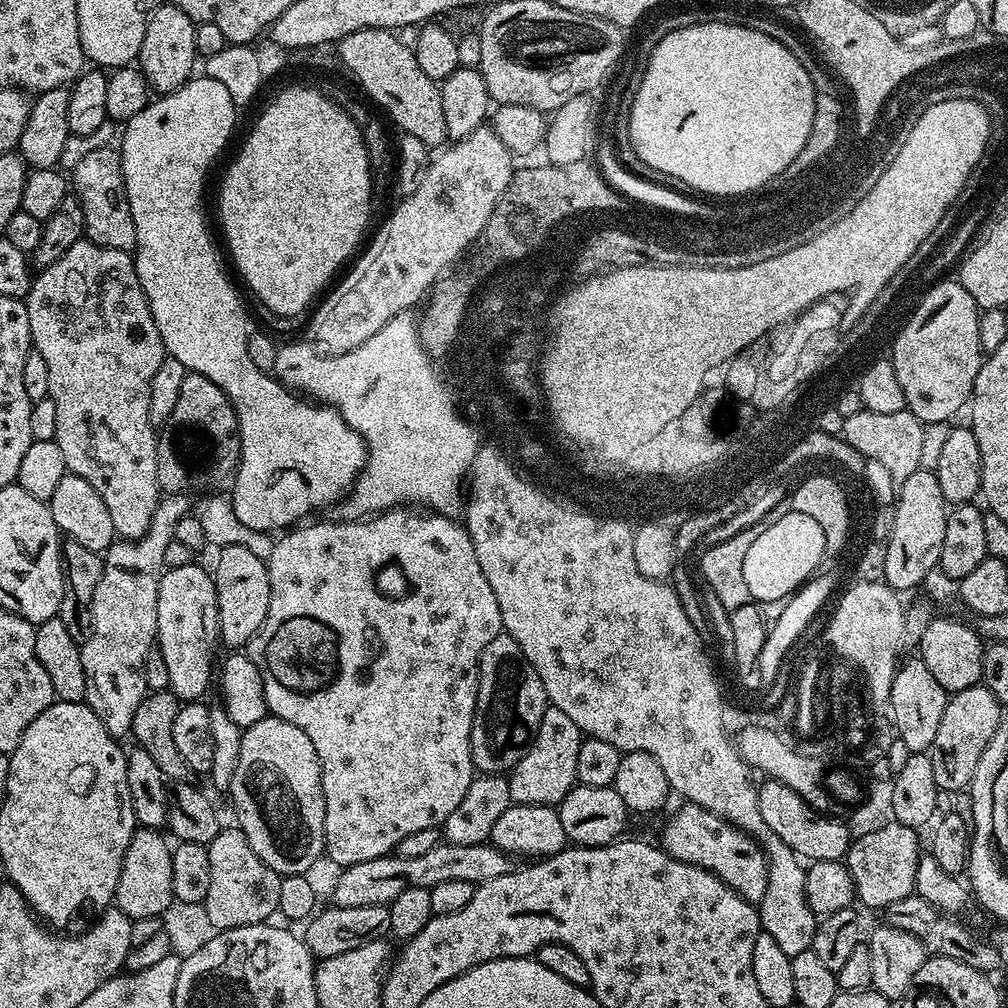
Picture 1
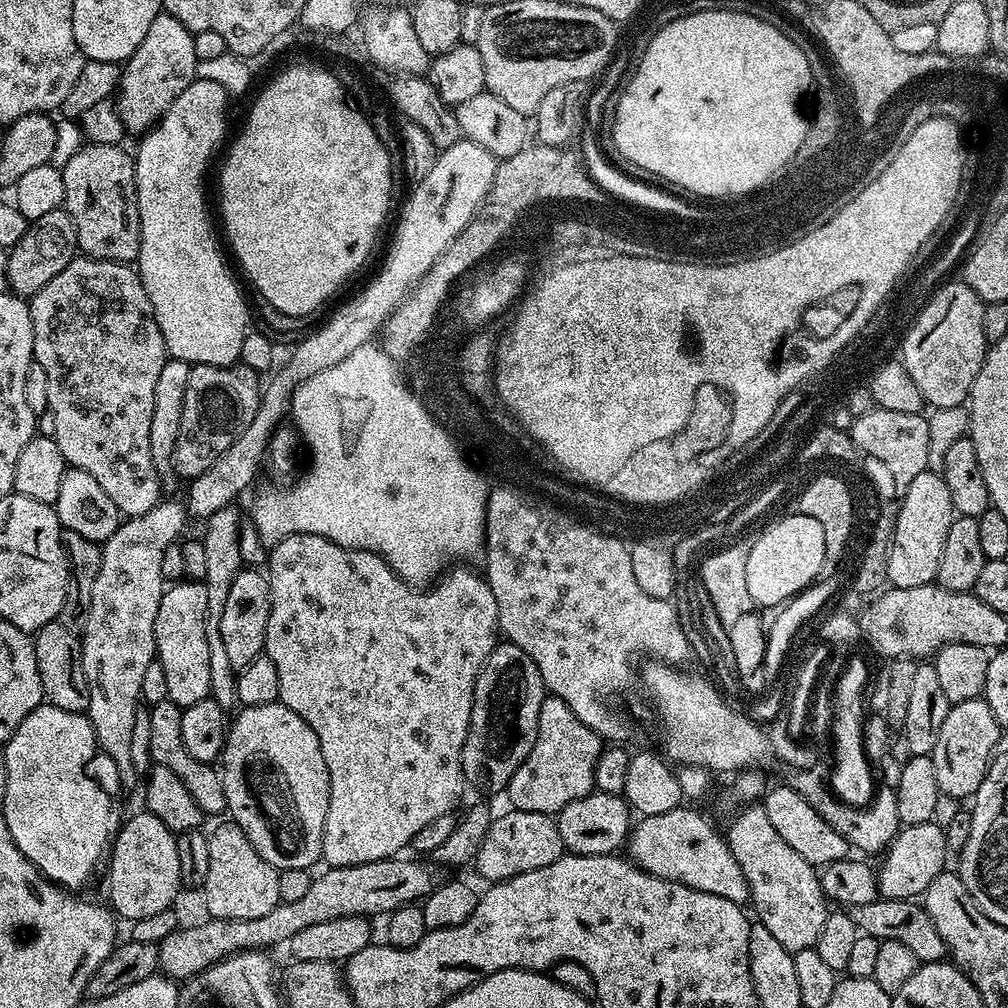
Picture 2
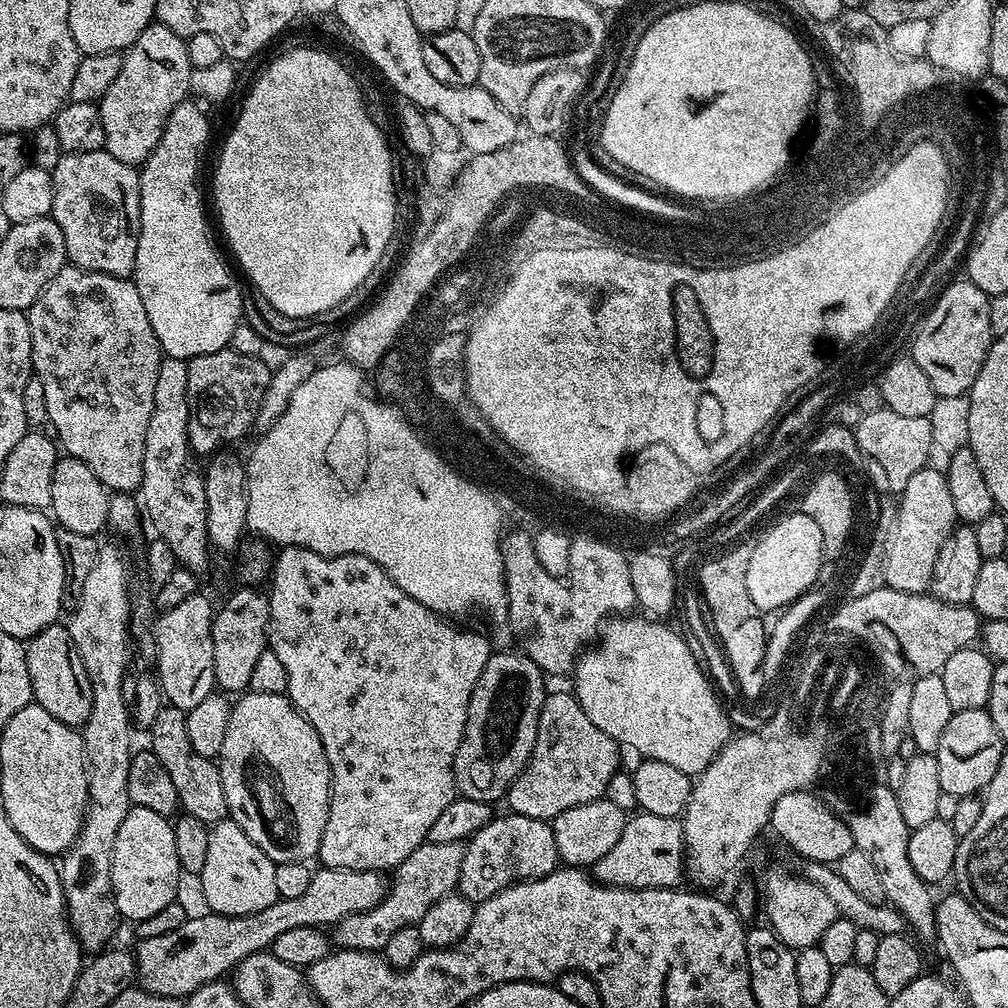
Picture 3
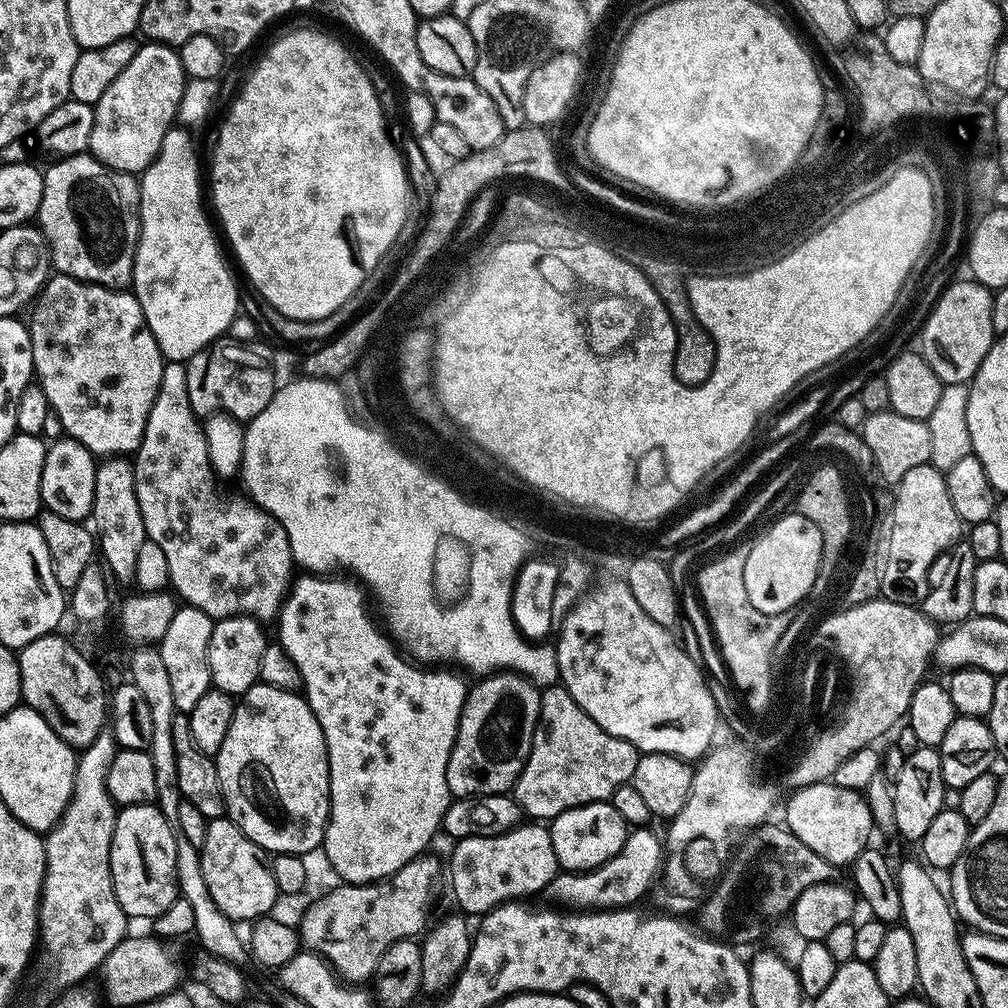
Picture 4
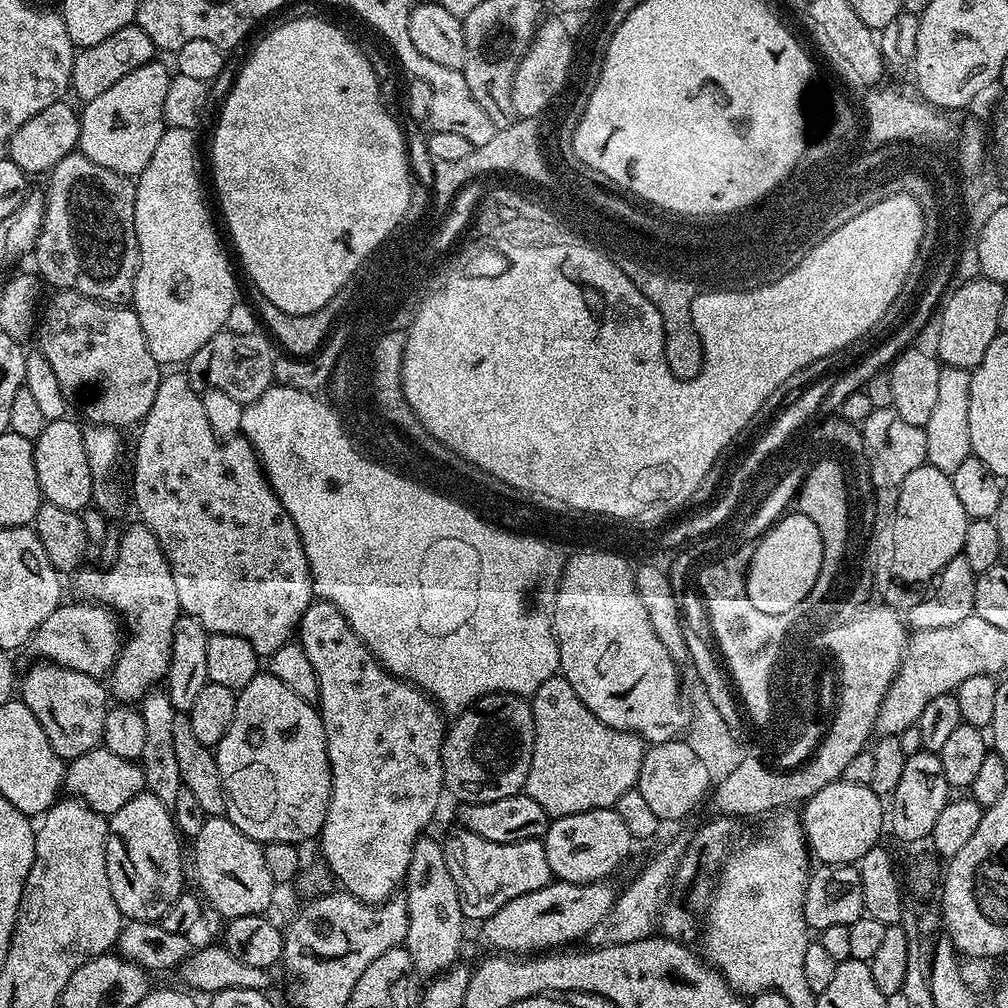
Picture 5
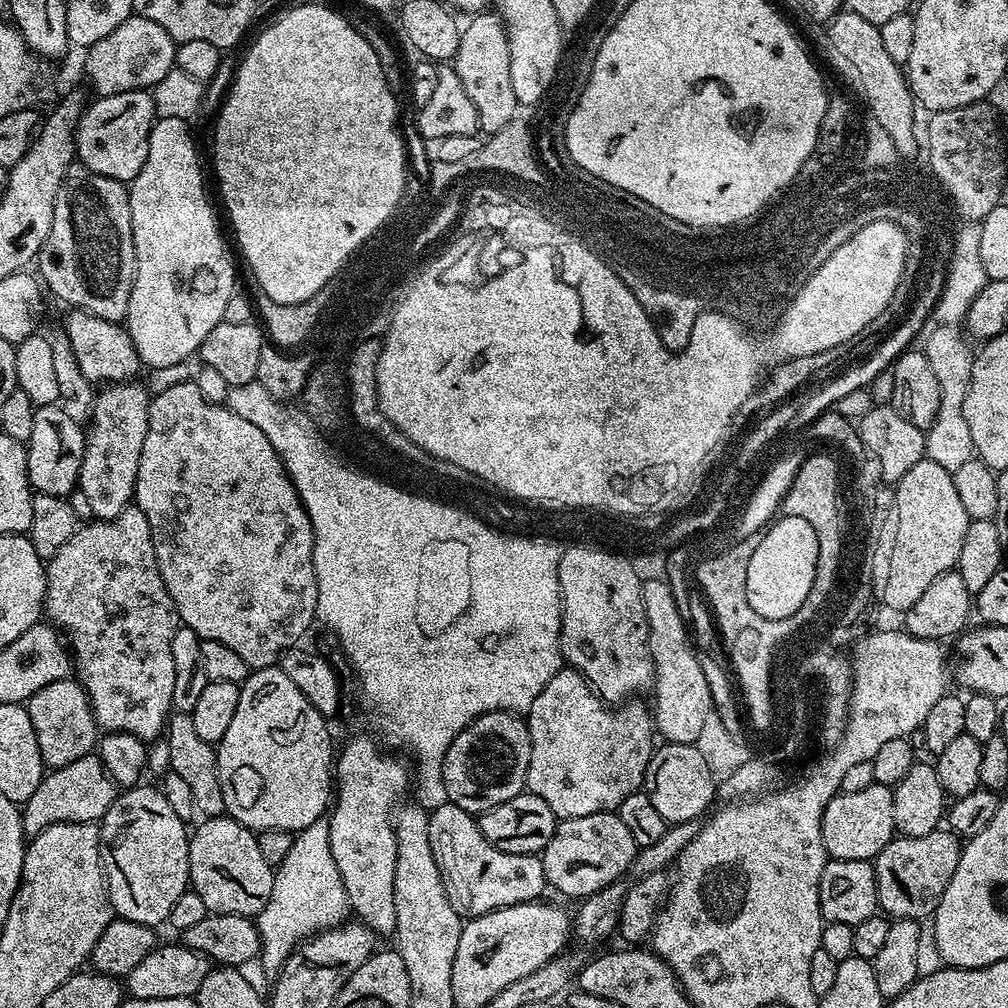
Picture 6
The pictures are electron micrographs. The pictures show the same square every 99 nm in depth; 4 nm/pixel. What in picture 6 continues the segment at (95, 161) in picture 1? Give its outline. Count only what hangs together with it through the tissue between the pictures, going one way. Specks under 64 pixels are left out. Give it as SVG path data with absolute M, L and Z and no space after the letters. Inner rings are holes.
M87 170L73 171L62 182L54 206L54 222L39 254L39 279L43 287L73 309L89 312L98 318L123 321L130 312L130 294L136 277L136 251L132 237L129 185L123 180L106 178Z

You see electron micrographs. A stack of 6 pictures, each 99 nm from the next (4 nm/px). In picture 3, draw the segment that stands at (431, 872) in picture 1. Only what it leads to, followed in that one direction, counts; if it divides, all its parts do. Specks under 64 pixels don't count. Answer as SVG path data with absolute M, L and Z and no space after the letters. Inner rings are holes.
M321 867L313 871L310 887L299 898L277 898L273 904L266 906L266 910L258 910L258 914L193 915L184 920L178 930L170 930L170 934L146 938L137 943L134 955L139 987L155 996L187 998L203 984L211 984L231 973L238 962L250 958L250 954L271 949L272 943L281 934L286 934L286 930L294 930L297 926L334 926L350 914L378 906L378 902L388 895L389 887L389 881L382 872Z

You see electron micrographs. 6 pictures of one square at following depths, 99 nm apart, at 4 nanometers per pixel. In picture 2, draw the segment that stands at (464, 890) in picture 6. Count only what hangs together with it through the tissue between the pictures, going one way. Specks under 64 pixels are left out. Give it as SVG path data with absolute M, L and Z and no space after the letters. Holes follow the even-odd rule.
M508 810L505 816L497 815L482 842L474 861L474 869L484 882L509 880L518 874L550 866L565 855L562 834L558 834L555 819L547 812L517 812Z

